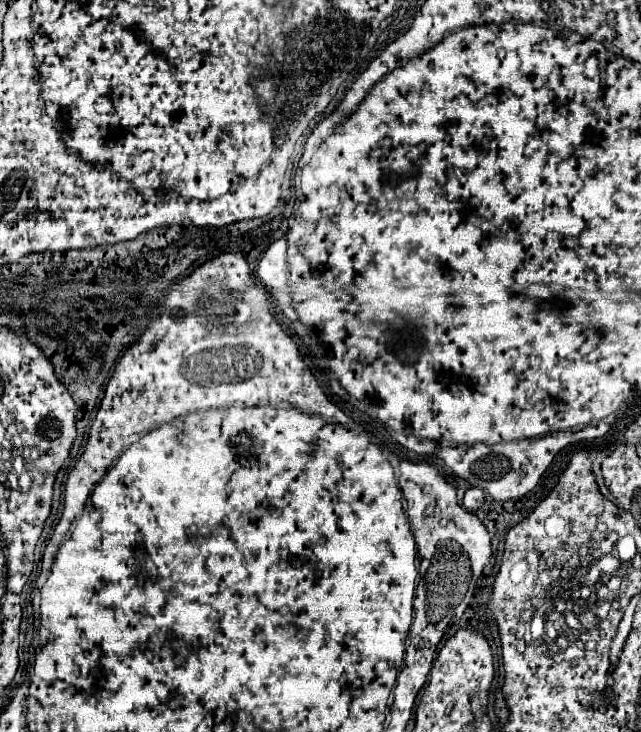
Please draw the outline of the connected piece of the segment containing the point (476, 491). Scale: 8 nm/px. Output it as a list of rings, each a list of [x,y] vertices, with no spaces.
[[[471,487],[465,491],[465,497],[463,497],[463,505],[465,509],[469,511],[477,511],[481,505],[483,505],[483,491],[479,487]]]

